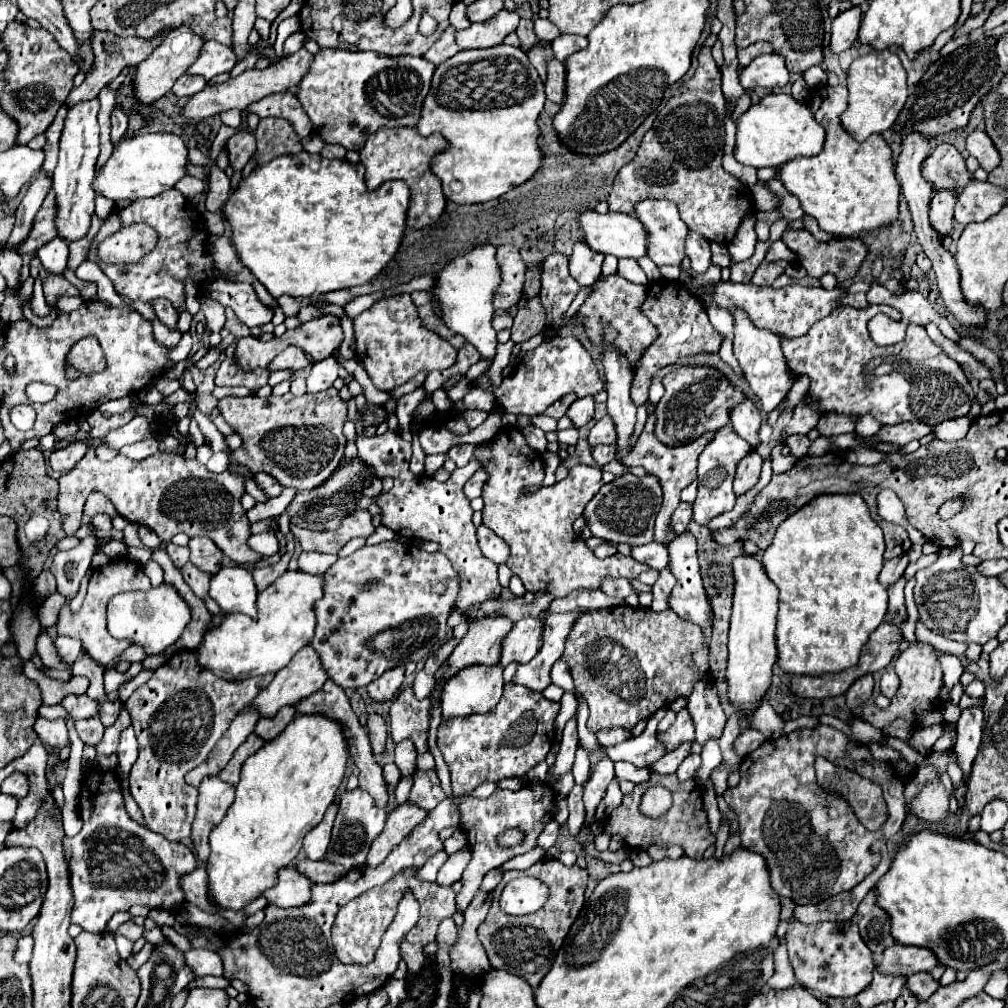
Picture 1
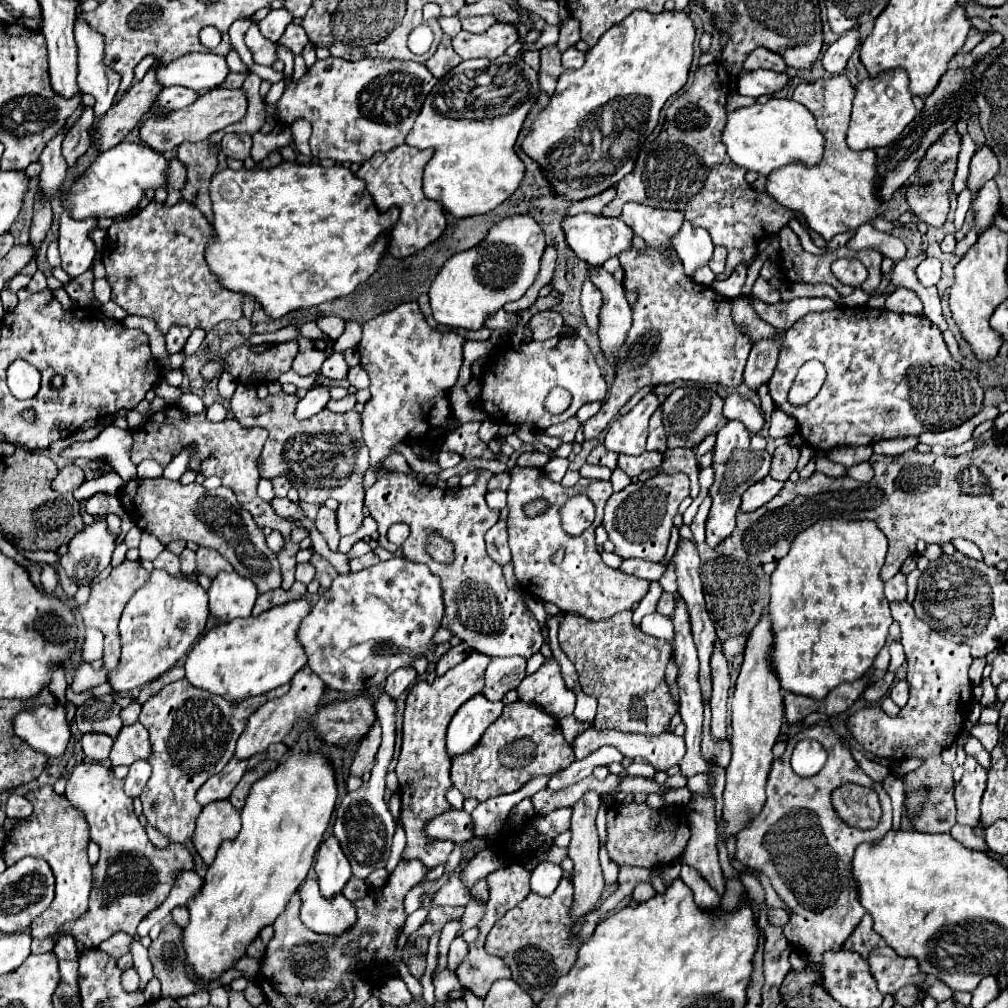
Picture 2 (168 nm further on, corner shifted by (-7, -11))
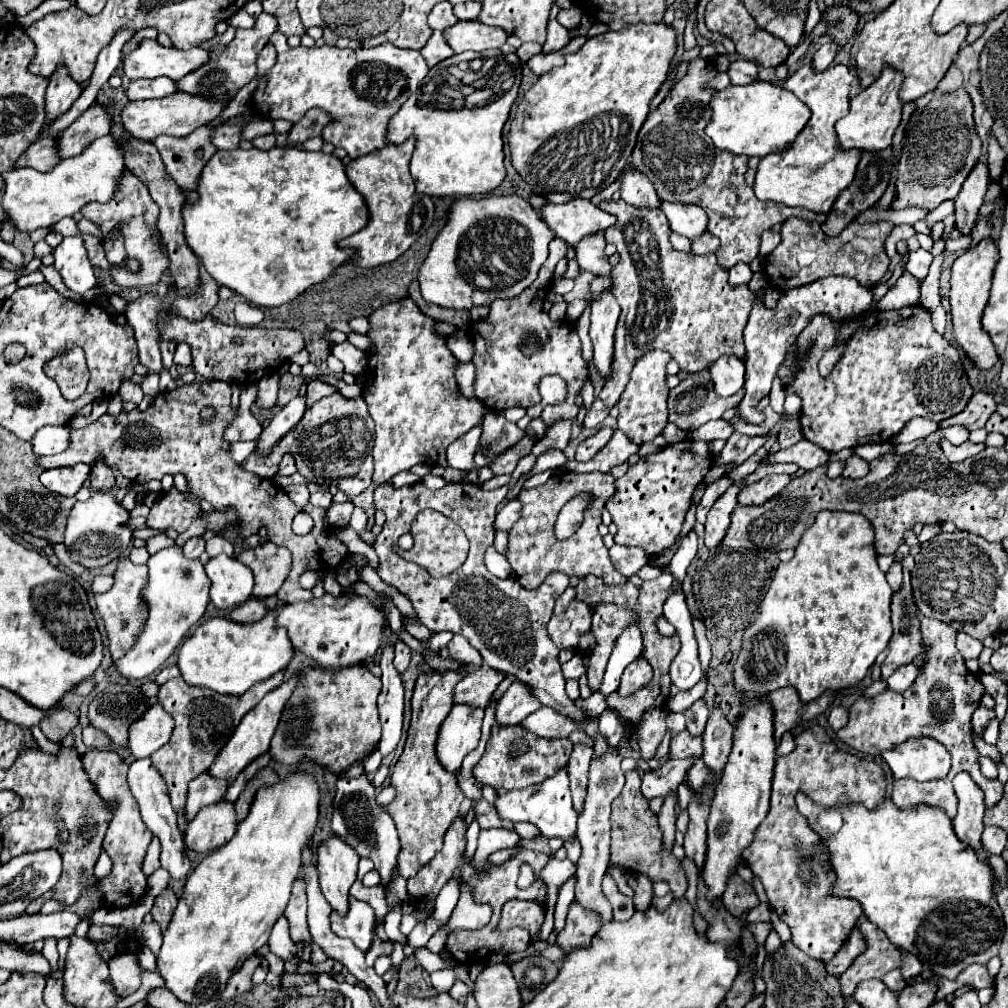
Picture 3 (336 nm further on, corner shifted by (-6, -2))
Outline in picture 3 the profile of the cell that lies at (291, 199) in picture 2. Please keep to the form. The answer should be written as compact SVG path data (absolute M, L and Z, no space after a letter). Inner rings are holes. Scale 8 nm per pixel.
M251 148L251 150L217 150L209 162L205 164L205 168L199 174L197 180L197 202L183 204L183 228L185 228L185 240L187 246L193 250L193 254L201 260L201 264L205 266L205 270L211 274L211 278L217 280L217 284L231 288L233 292L241 294L243 298L247 298L251 304L255 306L281 306L283 302L289 302L291 298L295 298L297 294L303 294L303 290L307 290L311 284L315 282L323 282L323 278L327 278L327 274L331 274L331 270L339 268L341 264L347 262L347 258L351 258L353 250L347 248L339 248L337 242L345 236L351 236L355 232L359 232L367 220L369 220L369 210L367 204L363 202L363 196L351 186L351 182L345 176L345 166L343 162L333 156L333 154L323 154L323 152L305 152L299 148L271 148L269 152L263 152L259 148Z

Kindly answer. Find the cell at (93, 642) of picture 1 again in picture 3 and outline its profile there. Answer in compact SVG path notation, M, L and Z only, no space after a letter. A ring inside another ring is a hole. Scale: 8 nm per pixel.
M121 560L117 564L113 588L105 594L95 594L97 610L105 620L105 628L107 628L107 636L109 636L109 650L111 650L113 660L123 658L135 646L139 630L143 630L143 626L145 626L147 604L141 596L145 584L147 584L147 566L135 566L131 560Z

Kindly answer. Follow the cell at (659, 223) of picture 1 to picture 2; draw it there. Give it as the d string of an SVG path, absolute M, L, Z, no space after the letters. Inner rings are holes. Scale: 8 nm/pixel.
M626 203L622 209L622 221L628 223L634 233L642 237L652 249L666 255L668 249L674 249L670 239L678 235L684 215L680 211L664 211L640 203Z

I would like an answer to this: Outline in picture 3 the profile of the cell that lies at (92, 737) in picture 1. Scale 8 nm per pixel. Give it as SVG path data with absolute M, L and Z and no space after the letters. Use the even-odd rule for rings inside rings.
M87 726L87 728L83 728L83 742L87 748L101 748L103 750L109 746L111 740L107 738L105 732L97 730L95 726Z

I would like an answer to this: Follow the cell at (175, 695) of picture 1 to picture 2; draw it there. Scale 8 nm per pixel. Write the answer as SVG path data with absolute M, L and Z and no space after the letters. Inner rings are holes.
M178 679L162 687L152 695L140 711L138 721L150 733L152 753L148 757L152 765L152 775L146 789L140 793L144 815L148 823L166 835L172 843L184 843L194 835L196 819L202 805L196 801L196 791L202 783L220 773L222 767L234 757L236 741L244 731L246 719L266 701L282 697L290 685L268 691L268 695L258 695L244 701L226 701L220 695L212 695L188 683L188 679Z

